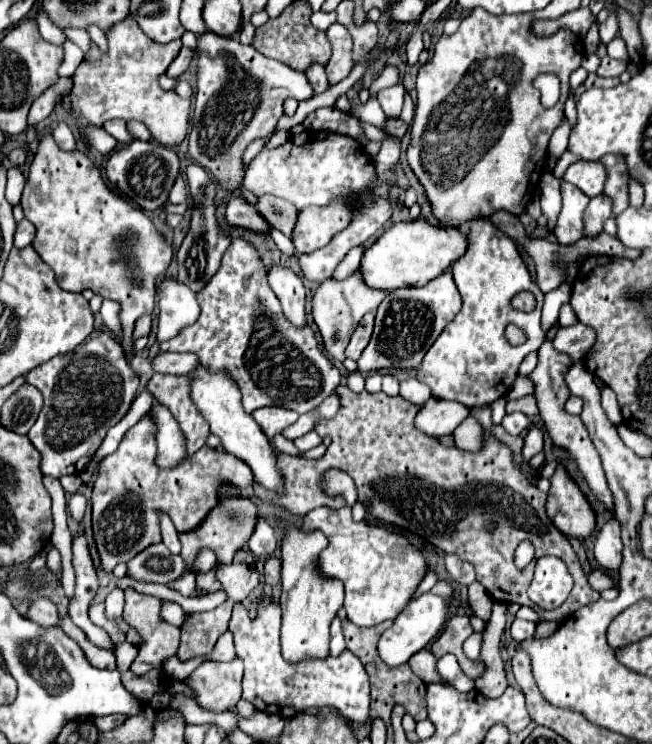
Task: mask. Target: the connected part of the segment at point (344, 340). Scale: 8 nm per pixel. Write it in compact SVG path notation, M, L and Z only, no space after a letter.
M356 269L344 281L326 279L316 289L316 293L312 297L312 317L314 317L314 323L320 329L320 335L322 335L322 341L324 341L324 349L334 361L344 361L344 349L346 349L346 345L350 341L350 335L356 329L358 321L366 313L374 313L378 309L378 305L382 303L384 295L388 295L388 291L376 291L376 289L372 289L372 287L368 287L364 283L364 279L360 277L360 269Z

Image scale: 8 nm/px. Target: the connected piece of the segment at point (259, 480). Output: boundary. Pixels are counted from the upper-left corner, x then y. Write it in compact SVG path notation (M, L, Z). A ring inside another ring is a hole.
M198 365L190 377L192 377L192 401L196 403L196 407L204 415L204 419L210 423L210 431L216 437L220 437L224 451L232 453L240 461L248 463L256 485L282 495L284 493L284 475L280 475L278 451L268 441L268 437L264 435L260 425L252 419L252 415L244 413L242 403L240 403L240 391L234 385L234 381L228 379L228 375L224 375L224 373L208 373L202 365Z

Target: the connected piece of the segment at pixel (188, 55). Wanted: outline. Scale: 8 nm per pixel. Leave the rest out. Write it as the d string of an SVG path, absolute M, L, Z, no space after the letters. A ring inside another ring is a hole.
M184 47L184 49L178 53L178 57L170 63L170 67L166 69L166 75L168 75L168 77L174 77L174 79L180 77L180 75L188 69L192 57L194 57L194 51L188 49L188 47Z

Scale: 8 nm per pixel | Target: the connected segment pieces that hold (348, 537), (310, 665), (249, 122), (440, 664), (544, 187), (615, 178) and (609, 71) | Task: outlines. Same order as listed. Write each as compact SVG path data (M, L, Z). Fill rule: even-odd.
M350 503L338 511L330 507L312 509L304 517L302 527L306 531L320 529L328 537L330 545L320 555L320 571L344 583L348 619L360 627L374 627L386 619L396 619L406 607L428 573L428 561L422 549L416 549L404 535L380 525L368 525L366 521L354 521L350 509Z
M262 593L256 599L256 619L248 617L248 611L238 603L238 615L234 615L230 620L230 631L234 633L234 643L236 643L236 655L244 659L244 679L242 679L242 699L248 699L254 703L258 711L266 711L266 707L272 713L278 713L282 719L292 719L298 713L304 713L310 707L336 707L342 715L348 715L348 719L356 723L366 723L368 721L368 705L370 705L370 685L368 685L368 675L348 649L342 651L342 655L328 659L304 659L298 663L288 663L282 657L280 651L280 603L274 601L270 595Z
M204 31L198 37L196 55L198 87L194 117L190 121L188 153L222 189L234 191L244 179L242 155L246 147L256 139L270 137L282 117L284 101L288 97L300 101L310 99L314 95L312 85L304 73L264 57L252 45L242 45L238 37L220 37L212 31Z
M448 653L448 655L440 657L437 660L436 668L440 676L459 692L466 693L475 689L474 680L463 673L460 665L458 665L458 659L454 655Z
M544 173L542 183L540 183L540 191L542 191L542 211L548 217L548 227L552 229L556 223L556 217L560 213L560 207L562 207L560 181L552 173Z
M604 155L600 159L608 169L608 181L604 187L604 195L612 199L612 213L620 215L628 207L628 181L630 171L624 155Z
M606 55L602 59L602 63L600 63L600 67L596 69L596 73L600 77L618 77L618 75L622 75L626 71L626 67L628 67L628 61L616 61L616 59Z

